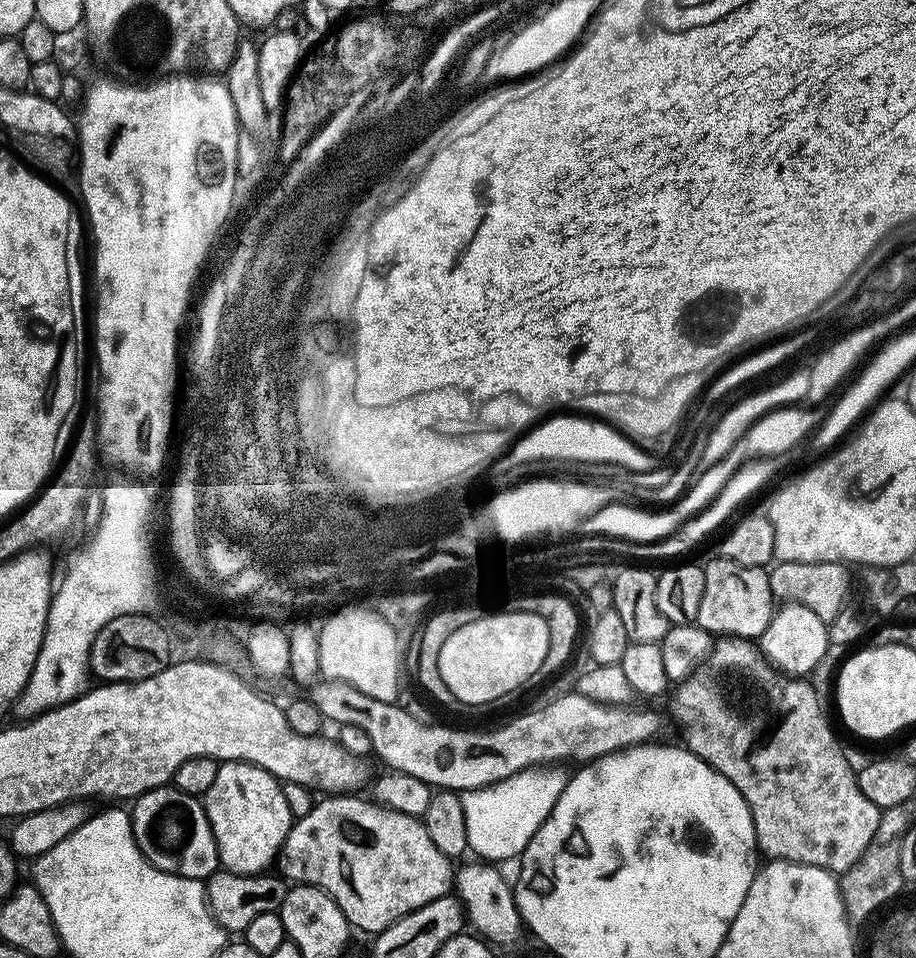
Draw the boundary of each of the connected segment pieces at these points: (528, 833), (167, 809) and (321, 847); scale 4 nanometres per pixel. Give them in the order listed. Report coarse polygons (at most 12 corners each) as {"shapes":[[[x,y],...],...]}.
{"shapes":[[[560,766],[515,772],[460,796],[469,849],[523,853],[554,810]],[[175,786],[136,797],[136,845],[201,882],[220,868],[204,805]],[[356,794],[299,817],[279,871],[384,932],[449,895],[423,819]]]}

